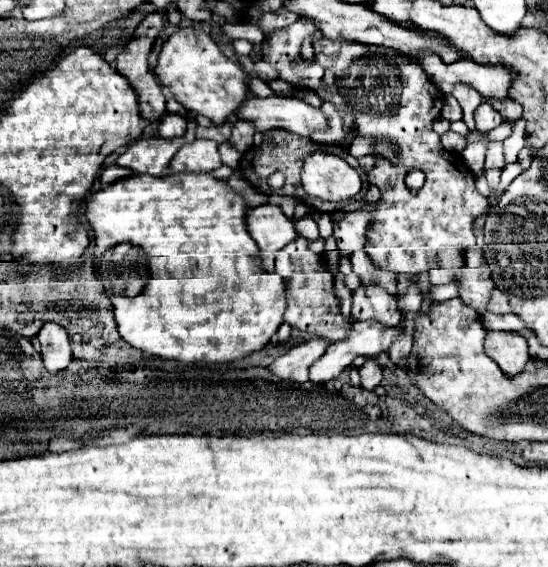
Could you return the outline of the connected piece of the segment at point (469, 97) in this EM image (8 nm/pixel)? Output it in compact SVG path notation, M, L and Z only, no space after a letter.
M460 86L460 90L456 90L456 94L452 94L452 96L462 106L462 112L464 112L462 120L466 122L468 130L476 130L476 126L474 126L474 110L484 102L480 98L480 94L476 94L474 90L468 90L468 86Z

